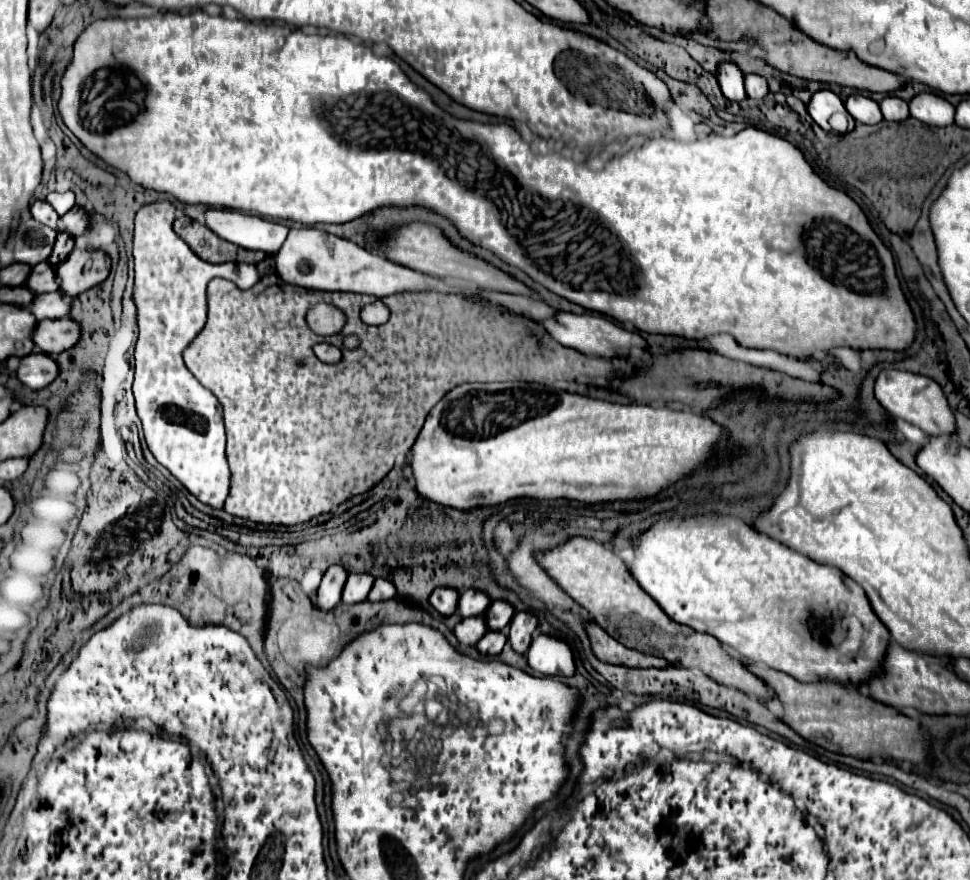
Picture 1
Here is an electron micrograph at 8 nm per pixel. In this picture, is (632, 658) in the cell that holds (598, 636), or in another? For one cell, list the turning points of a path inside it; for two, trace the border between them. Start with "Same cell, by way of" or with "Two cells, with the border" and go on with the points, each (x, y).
Same cell, by way of (614, 649)

